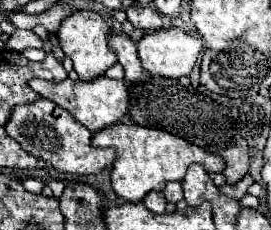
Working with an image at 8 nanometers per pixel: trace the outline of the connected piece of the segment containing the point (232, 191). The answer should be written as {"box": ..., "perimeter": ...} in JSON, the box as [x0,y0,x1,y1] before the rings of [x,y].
{"box":[221,175,253,201],"perimeter":[[[245,175],[245,179],[241,179],[239,183],[235,185],[223,185],[221,187],[221,193],[225,193],[227,197],[235,199],[235,201],[241,201],[245,195],[247,195],[247,189],[253,185],[253,177],[251,175]]]}

